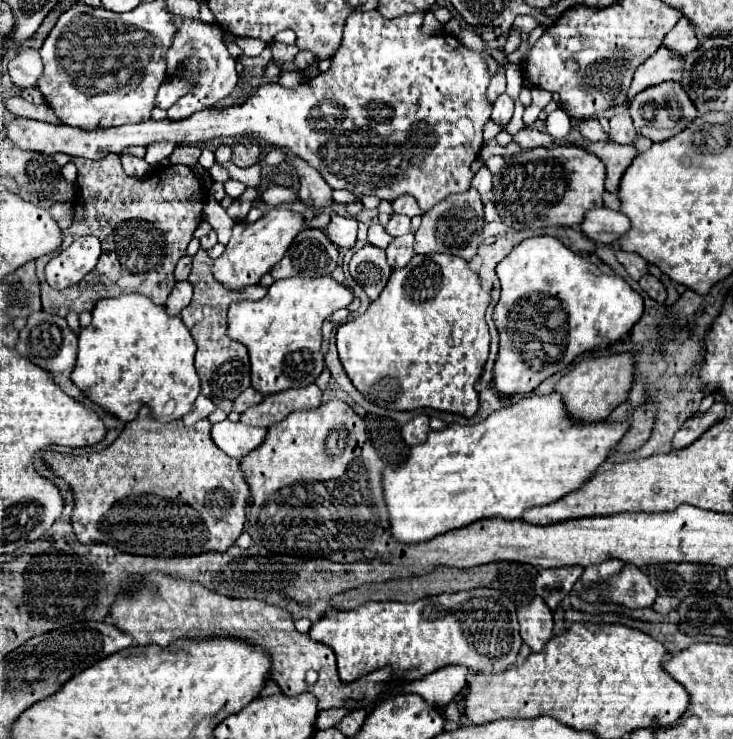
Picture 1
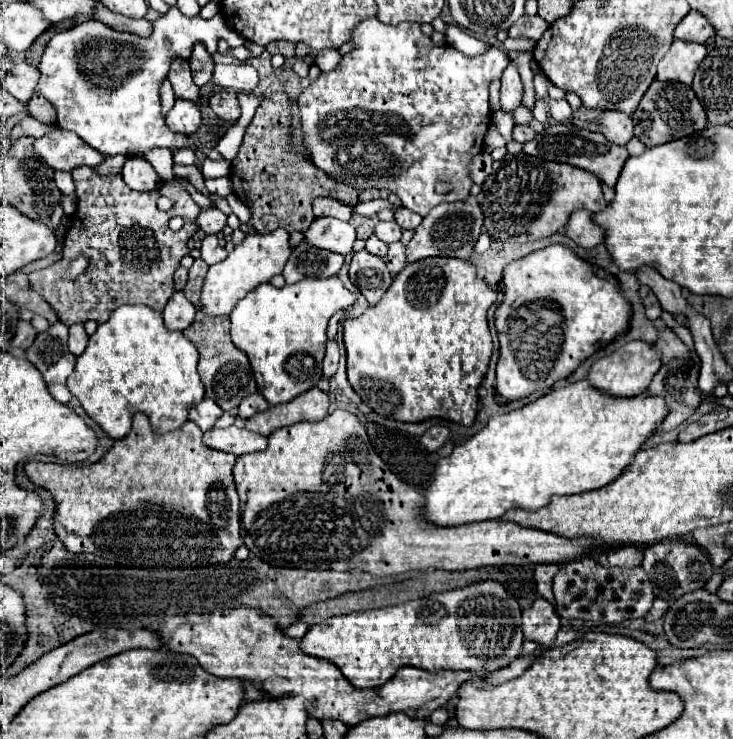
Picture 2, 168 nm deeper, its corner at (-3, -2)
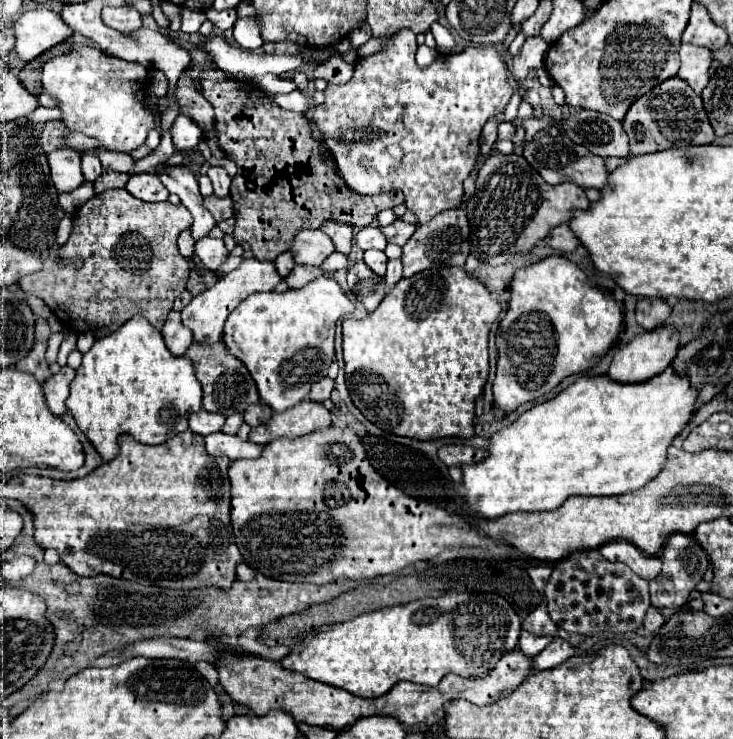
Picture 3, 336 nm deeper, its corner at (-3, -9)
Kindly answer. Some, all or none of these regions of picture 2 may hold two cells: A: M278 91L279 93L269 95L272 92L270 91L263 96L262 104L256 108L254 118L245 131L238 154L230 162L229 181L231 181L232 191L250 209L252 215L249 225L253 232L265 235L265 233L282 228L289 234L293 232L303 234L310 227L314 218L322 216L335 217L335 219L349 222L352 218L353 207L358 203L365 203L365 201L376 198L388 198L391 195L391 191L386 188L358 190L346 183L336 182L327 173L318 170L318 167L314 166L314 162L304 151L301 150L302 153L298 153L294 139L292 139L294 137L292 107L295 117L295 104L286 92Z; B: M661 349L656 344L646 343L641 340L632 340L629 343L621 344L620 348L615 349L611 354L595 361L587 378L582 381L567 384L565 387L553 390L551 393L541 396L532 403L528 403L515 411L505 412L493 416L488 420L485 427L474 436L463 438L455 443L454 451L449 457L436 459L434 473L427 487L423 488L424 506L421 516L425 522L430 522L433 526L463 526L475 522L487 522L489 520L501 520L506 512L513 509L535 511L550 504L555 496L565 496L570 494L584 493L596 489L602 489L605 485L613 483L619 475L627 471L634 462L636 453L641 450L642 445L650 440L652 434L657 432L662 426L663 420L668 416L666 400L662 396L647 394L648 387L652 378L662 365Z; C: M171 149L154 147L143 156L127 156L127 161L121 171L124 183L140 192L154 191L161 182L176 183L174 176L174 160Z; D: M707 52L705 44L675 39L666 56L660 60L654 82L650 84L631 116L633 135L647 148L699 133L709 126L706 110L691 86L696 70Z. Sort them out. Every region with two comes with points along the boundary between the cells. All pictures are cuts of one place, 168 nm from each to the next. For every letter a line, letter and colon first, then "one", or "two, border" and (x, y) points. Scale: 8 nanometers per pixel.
A: two, border (352, 208), (336, 198), (319, 196), (312, 203), (312, 213), (315, 217)
B: two, border (587, 378), (596, 389), (613, 397), (632, 397), (643, 391), (646, 392)
C: two, border (143, 155), (153, 168), (161, 181)
D: two, border (655, 79), (679, 81), (690, 85)

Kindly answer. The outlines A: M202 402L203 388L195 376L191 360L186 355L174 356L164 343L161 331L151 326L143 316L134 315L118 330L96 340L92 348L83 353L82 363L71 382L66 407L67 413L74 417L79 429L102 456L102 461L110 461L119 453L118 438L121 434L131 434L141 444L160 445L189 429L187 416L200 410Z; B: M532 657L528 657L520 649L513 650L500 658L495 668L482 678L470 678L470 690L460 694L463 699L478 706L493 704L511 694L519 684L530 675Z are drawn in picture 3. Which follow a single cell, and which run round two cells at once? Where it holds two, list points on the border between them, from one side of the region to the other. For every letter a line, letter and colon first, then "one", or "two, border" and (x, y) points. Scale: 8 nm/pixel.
A: one
B: one

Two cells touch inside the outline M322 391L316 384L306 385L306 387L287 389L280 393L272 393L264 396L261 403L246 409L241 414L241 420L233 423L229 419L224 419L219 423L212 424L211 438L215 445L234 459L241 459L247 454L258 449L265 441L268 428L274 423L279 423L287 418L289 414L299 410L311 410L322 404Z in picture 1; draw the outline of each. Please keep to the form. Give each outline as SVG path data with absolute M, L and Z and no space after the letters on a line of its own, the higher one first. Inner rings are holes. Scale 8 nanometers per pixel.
M316 384L287 389L280 393L264 396L261 403L246 409L241 414L245 425L269 428L289 414L299 410L311 410L322 404L322 391Z
M224 419L224 421L212 424L211 438L223 453L240 460L246 457L247 454L255 451L255 449L258 449L265 441L267 433L268 428L266 427L249 426L245 425L242 421L233 423L229 419Z

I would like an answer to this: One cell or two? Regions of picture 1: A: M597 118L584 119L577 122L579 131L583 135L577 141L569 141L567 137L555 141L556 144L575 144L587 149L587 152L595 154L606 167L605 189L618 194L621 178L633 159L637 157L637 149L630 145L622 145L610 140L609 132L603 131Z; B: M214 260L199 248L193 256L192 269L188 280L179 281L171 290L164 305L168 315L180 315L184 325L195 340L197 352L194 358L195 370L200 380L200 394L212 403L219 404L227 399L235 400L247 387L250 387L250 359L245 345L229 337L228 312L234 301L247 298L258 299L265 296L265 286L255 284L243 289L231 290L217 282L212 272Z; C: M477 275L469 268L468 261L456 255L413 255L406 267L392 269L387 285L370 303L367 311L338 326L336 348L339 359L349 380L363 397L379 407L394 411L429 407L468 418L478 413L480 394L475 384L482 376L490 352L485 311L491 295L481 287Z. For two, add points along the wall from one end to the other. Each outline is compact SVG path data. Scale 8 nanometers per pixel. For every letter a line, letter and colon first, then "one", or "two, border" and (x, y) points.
A: two, border (583, 138), (585, 137), (593, 142), (609, 140)
B: two, border (188, 279), (193, 293), (191, 300), (180, 311), (180, 314)
C: one

